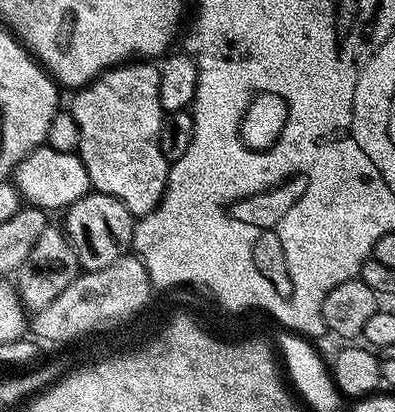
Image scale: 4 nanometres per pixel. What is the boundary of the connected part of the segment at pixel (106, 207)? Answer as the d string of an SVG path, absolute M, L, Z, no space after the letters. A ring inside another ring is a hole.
M92 190L73 202L66 209L65 216L67 240L77 254L77 262L82 271L101 270L132 251L137 220L117 198Z

